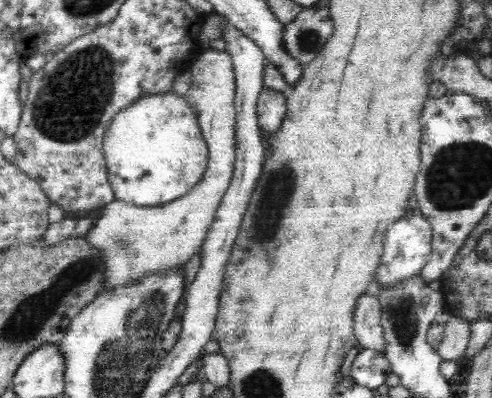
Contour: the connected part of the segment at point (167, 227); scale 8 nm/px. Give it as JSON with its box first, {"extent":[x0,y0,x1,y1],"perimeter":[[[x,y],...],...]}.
{"extent":[88,48,236,296],"perimeter":[[[209,48],[199,51],[189,68],[190,88],[185,100],[191,106],[207,145],[207,166],[201,180],[182,198],[158,206],[137,207],[115,200],[97,212],[88,242],[97,249],[104,262],[104,282],[96,296],[106,289],[135,284],[147,276],[183,269],[191,258],[199,255],[215,214],[227,192],[234,173],[236,158],[234,64],[226,51]]]}

